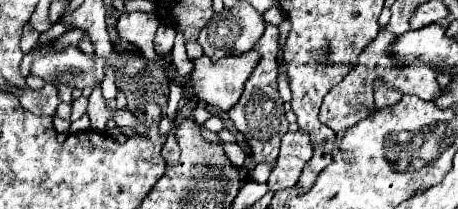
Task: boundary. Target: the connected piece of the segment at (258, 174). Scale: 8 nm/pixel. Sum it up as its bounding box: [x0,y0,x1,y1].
[251,162,273,182]

